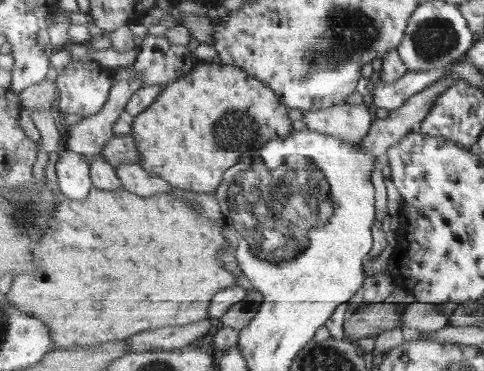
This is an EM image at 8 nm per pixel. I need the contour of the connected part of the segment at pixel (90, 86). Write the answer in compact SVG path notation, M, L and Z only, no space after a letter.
M82 58L72 60L56 77L59 90L59 107L61 114L75 114L82 119L100 114L108 103L113 87L115 68L106 67L98 62L86 62Z

